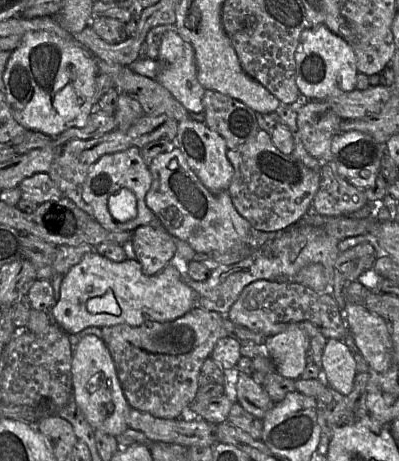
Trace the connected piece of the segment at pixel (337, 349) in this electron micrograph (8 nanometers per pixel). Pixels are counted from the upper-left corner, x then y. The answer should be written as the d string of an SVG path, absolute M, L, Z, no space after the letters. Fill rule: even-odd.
M327 339L322 367L327 385L345 396L352 392L357 375L356 361L343 339Z

